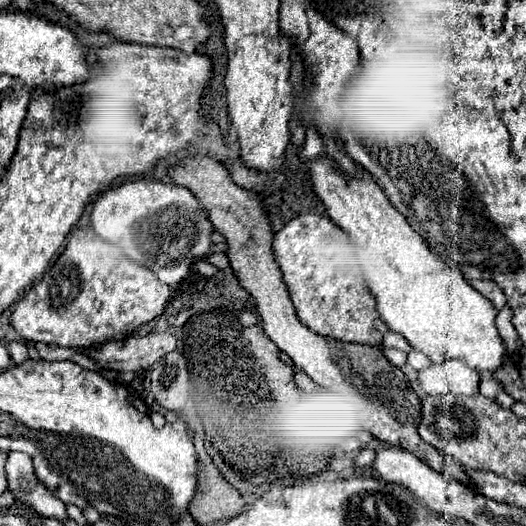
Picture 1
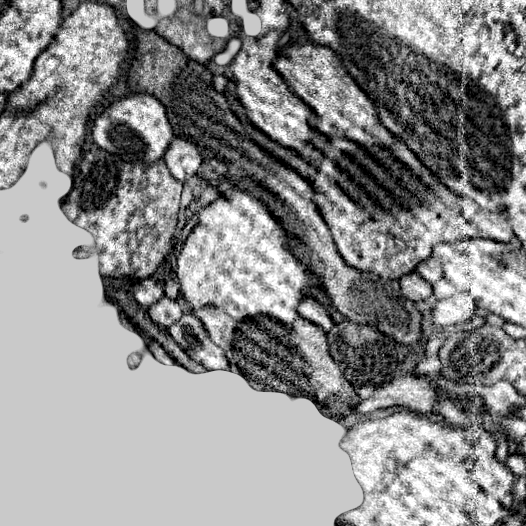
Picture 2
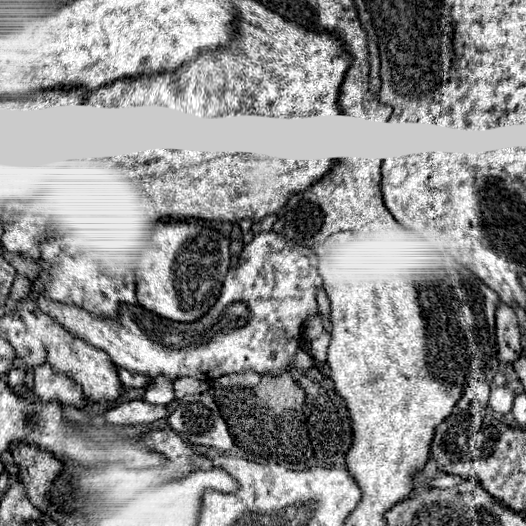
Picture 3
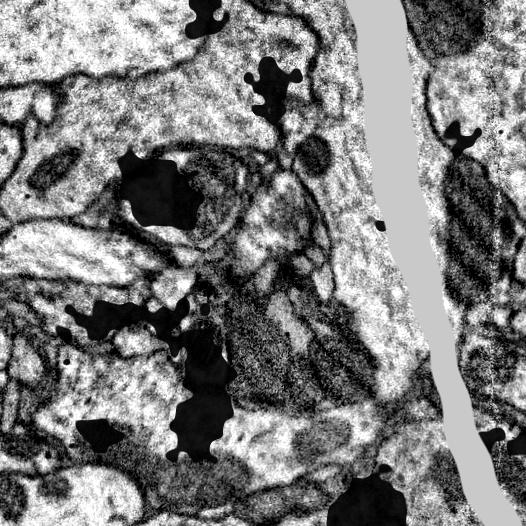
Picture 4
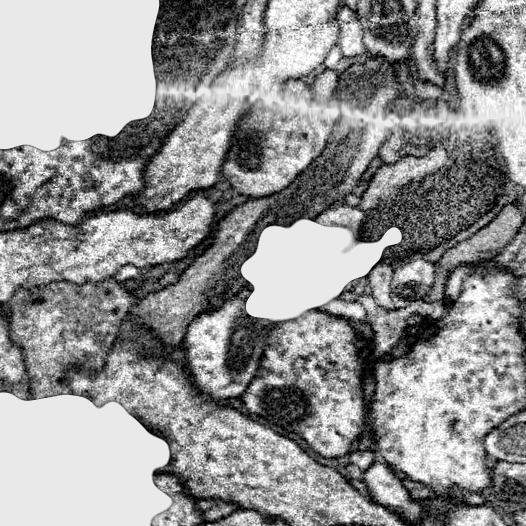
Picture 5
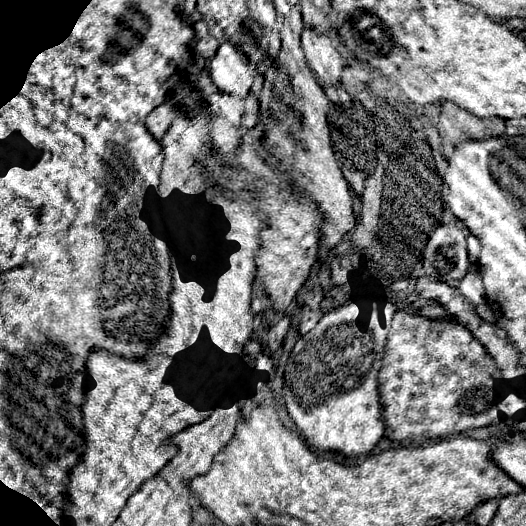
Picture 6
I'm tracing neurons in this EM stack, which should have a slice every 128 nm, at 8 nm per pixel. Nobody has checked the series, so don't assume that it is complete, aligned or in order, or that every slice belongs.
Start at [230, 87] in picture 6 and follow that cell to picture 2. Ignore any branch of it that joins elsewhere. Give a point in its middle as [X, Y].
[457, 310]

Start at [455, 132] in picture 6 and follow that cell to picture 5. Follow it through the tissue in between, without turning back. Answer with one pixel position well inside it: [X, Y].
[489, 241]

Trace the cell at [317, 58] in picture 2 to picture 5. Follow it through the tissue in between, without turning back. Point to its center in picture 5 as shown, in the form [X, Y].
[301, 23]

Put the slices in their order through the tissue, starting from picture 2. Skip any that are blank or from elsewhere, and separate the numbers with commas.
2, 5, 1, 6, 4, 3

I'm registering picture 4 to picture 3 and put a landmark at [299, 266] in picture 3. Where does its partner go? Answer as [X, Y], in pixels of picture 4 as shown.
[314, 206]

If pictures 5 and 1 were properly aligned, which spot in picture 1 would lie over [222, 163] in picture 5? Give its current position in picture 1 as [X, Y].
[334, 201]

